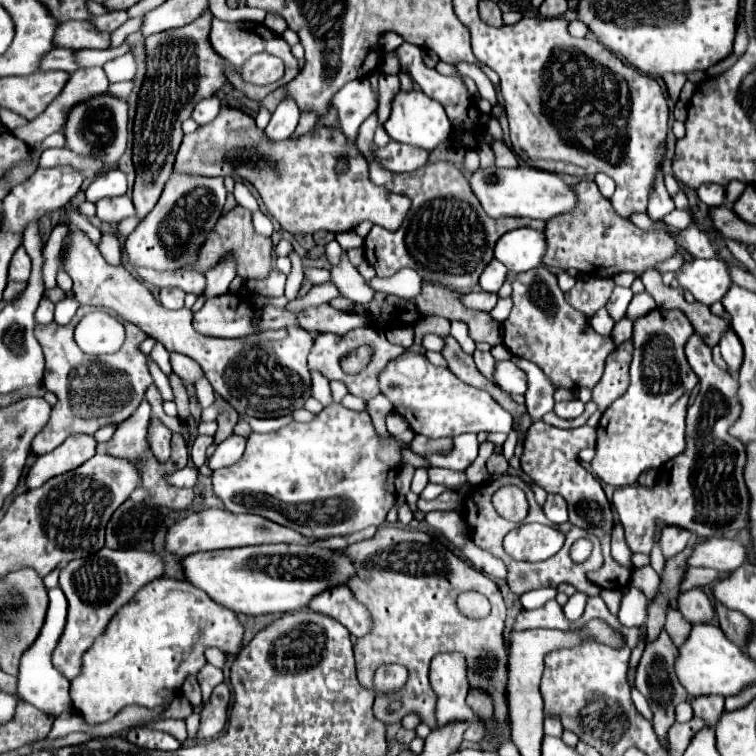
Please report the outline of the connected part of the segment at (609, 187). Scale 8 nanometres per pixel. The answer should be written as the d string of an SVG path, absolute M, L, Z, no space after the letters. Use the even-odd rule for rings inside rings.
M597 174L597 176L595 176L595 182L597 182L597 186L599 186L599 190L601 190L601 194L603 194L605 198L611 198L611 196L613 196L613 192L615 192L615 182L613 182L609 176Z

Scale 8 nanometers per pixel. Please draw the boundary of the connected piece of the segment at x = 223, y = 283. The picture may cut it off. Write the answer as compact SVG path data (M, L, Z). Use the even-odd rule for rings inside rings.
M227 256L221 264L217 264L215 268L211 268L207 274L207 286L203 290L205 298L215 298L221 294L229 292L229 284L235 278L235 262L233 256Z

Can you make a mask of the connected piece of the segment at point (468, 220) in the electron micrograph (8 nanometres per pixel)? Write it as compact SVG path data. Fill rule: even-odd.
M375 160L369 162L371 180L379 186L385 186L391 192L407 194L413 200L409 216L397 232L383 230L373 226L365 236L365 258L369 258L381 278L393 276L401 268L413 268L425 282L443 284L457 292L471 292L469 288L477 286L477 280L483 268L493 260L493 246L509 230L515 228L535 228L545 230L543 220L531 218L499 218L491 220L475 194L469 188L467 178L451 162L427 162L415 172L395 174ZM379 252L379 262L377 262Z

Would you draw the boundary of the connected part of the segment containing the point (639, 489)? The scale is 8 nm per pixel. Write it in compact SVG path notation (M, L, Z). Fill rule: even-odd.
M695 332L685 344L685 356L693 372L701 378L699 394L687 410L687 448L659 466L655 488L636 484L617 488L613 494L613 508L625 528L625 542L633 552L651 552L655 518L661 518L671 526L693 530L703 538L727 536L747 526L749 492L743 480L747 452L743 450L743 444L733 440L727 432L741 412L737 400L739 384L729 372L713 364L711 348Z

